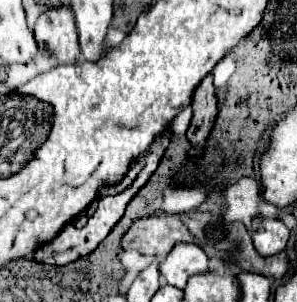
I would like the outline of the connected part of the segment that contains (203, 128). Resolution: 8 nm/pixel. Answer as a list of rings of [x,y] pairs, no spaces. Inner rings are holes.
[[[207,75],[199,87],[193,93],[193,121],[187,131],[187,137],[195,145],[193,157],[201,155],[203,145],[207,141],[207,135],[215,123],[217,117],[217,97],[215,97],[215,85],[213,85],[213,75]]]

